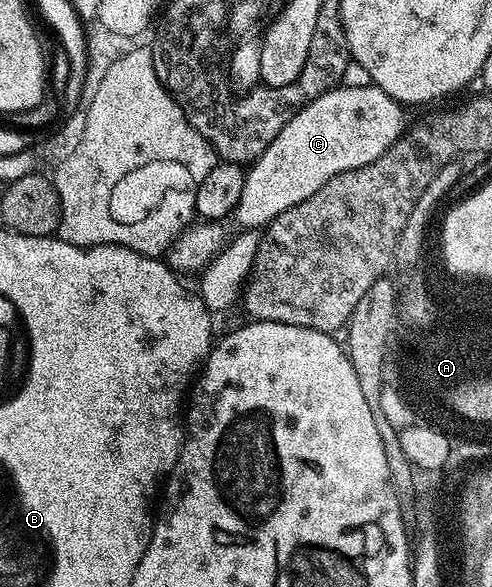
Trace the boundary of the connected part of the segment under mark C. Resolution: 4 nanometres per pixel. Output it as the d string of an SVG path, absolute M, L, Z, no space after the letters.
M371 83L367 86L336 86L330 88L325 94L316 96L309 100L307 105L298 112L289 122L286 132L279 136L275 144L269 146L261 158L246 169L245 186L241 186L241 198L237 202L233 213L243 230L259 230L271 223L277 214L305 202L312 194L317 194L329 178L341 174L345 170L353 170L381 158L389 146L399 141L405 129L408 127L409 119L405 113L404 105L390 97L385 90Z

